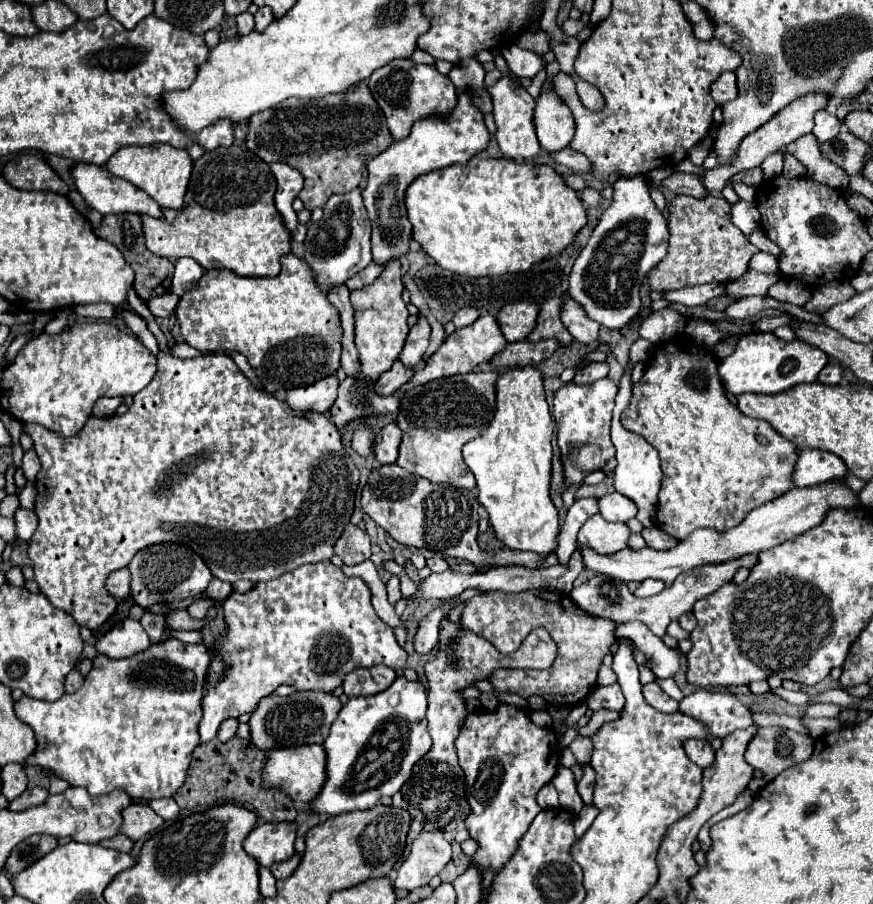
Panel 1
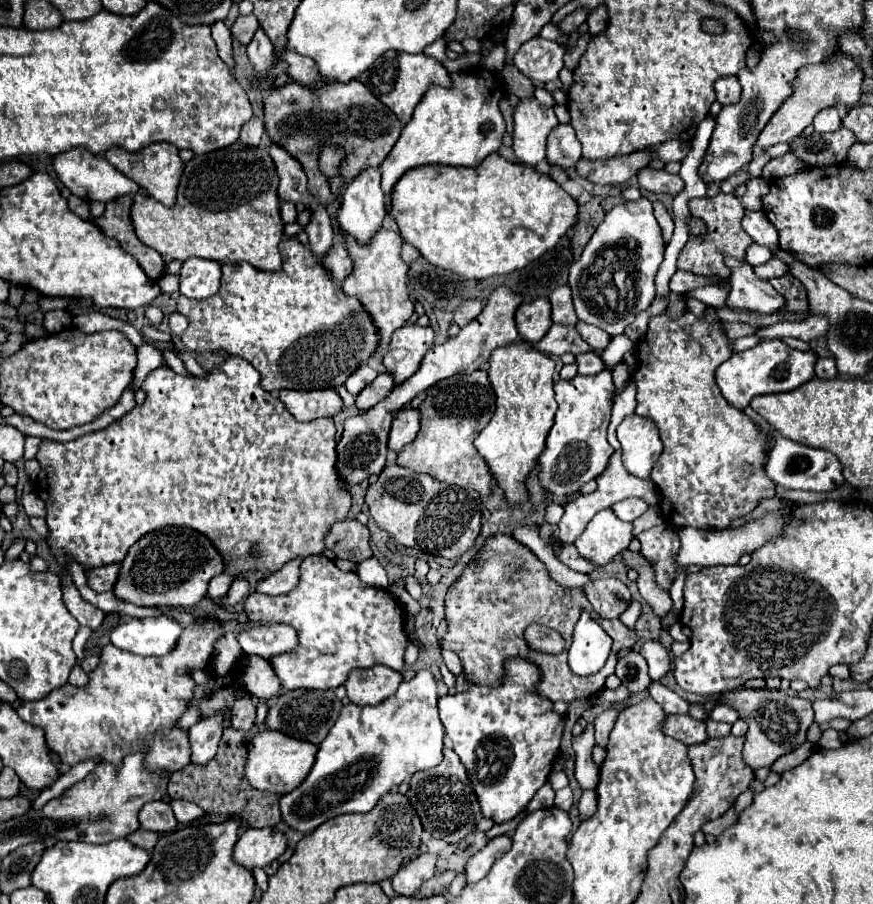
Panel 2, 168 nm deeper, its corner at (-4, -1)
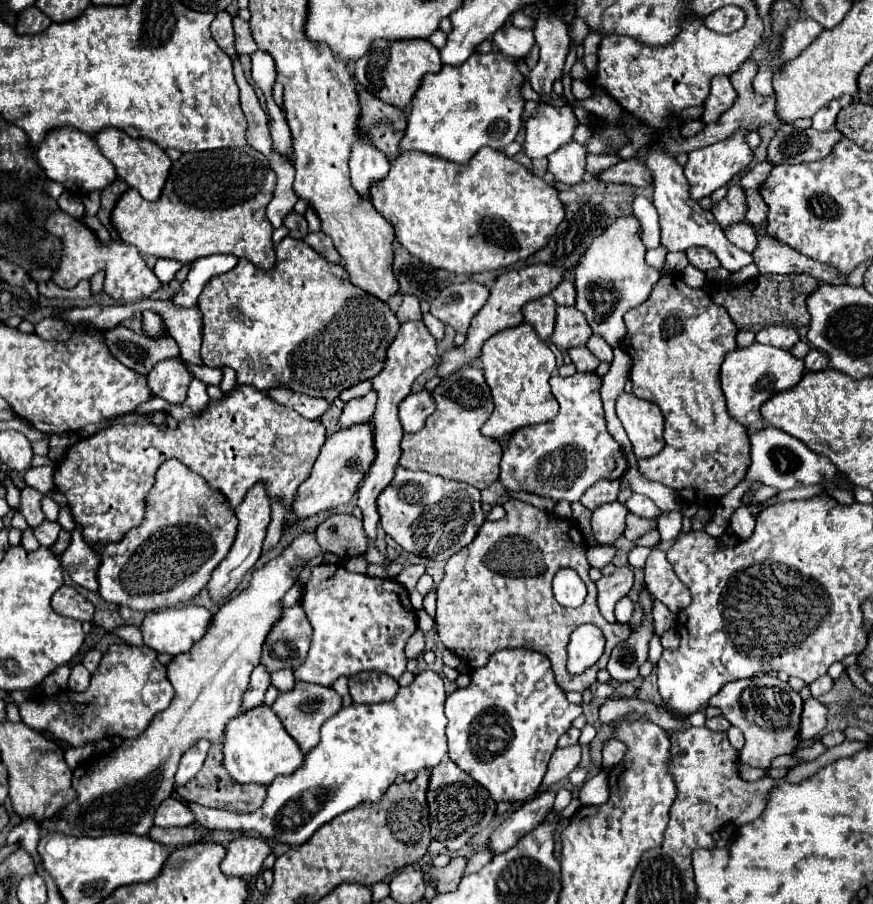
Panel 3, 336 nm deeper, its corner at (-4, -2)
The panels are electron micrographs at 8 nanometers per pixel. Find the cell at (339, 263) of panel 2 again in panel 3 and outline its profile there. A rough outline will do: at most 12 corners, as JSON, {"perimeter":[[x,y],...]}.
{"perimeter":[[309,233],[303,239],[329,263],[341,257],[325,233]]}

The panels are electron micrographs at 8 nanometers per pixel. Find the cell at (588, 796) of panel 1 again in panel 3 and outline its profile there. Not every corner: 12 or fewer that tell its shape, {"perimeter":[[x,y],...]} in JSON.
{"perimeter":[[571,727],[557,743],[557,748],[577,745],[581,731]]}

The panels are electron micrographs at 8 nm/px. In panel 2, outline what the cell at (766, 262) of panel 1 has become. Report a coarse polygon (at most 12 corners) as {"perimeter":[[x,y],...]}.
{"perimeter":[[759,244],[747,248],[749,264],[759,266],[771,258],[771,250]]}

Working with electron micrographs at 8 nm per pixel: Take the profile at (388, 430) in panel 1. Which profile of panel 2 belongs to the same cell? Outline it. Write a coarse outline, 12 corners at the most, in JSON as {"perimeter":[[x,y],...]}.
{"perimeter":[[403,408],[395,414],[389,448],[399,452],[419,432],[421,412]]}

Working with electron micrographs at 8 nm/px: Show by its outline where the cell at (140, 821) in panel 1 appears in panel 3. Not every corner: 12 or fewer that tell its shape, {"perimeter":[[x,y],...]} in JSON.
{"perimeter":[[169,797],[157,807],[157,827],[187,827],[195,821],[181,799]]}

